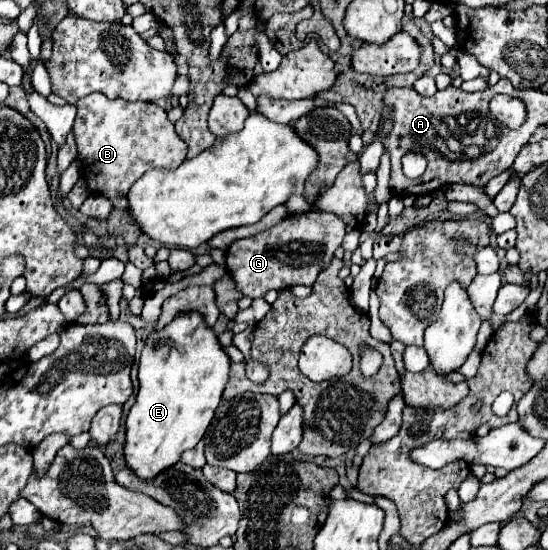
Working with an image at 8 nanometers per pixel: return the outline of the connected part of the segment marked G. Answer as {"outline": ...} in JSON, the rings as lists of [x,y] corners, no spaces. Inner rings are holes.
{"outline":[[[330,212],[290,214],[280,224],[252,238],[234,240],[226,250],[226,268],[238,290],[250,298],[264,298],[270,290],[284,290],[296,284],[312,286],[318,274],[330,264],[336,248],[342,246],[346,224]]]}

